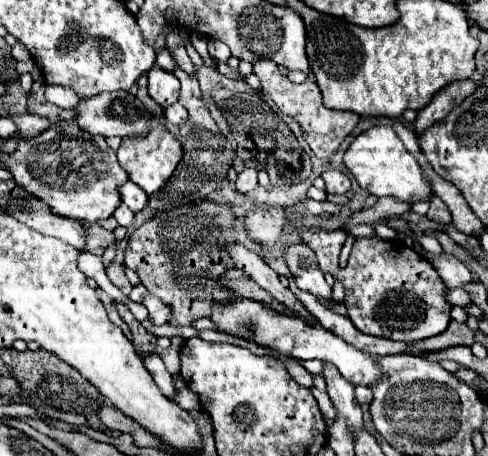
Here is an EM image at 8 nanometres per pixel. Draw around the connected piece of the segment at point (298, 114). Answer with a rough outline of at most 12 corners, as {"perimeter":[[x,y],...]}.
{"perimeter":[[272,60],[254,74],[312,152],[328,160],[360,116],[328,110],[308,76],[302,84]]}

